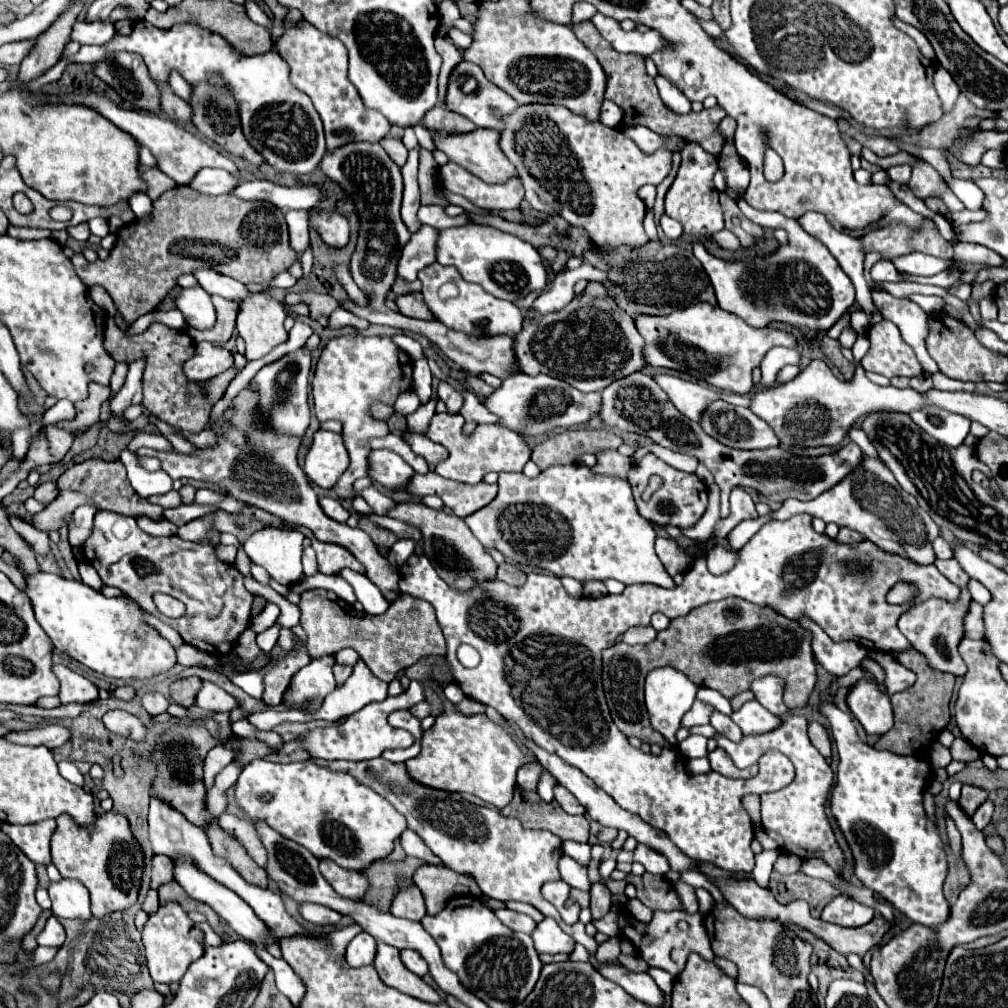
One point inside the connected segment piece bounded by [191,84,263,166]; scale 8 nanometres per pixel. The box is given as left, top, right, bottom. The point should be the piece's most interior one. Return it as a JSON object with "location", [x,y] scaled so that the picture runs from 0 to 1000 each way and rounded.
{"location":[213,114]}

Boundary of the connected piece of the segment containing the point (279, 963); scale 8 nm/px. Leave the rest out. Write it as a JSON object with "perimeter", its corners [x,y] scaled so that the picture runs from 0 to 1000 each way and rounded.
{"perimeter":[[[253,942],[255,948],[273,964],[273,974],[277,984],[281,984],[293,998],[295,992],[299,992],[299,988],[303,986],[303,978],[299,976],[299,972],[295,972],[295,966],[287,960],[287,956],[281,950],[273,950],[269,948],[265,942]]]}

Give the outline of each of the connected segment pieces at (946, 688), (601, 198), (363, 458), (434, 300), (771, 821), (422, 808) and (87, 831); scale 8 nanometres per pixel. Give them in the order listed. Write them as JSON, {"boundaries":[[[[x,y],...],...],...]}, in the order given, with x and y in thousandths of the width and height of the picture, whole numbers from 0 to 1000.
{"boundaries":[[[[898,645],[898,647],[890,647],[890,657],[896,659],[898,663],[906,665],[910,669],[910,677],[888,688],[886,690],[886,706],[888,706],[888,718],[882,726],[878,726],[868,742],[870,744],[882,744],[882,746],[888,746],[888,748],[906,748],[906,750],[912,750],[920,738],[924,738],[928,732],[924,732],[926,728],[934,726],[943,708],[941,708],[941,694],[943,694],[943,688],[945,688],[945,681],[947,681],[947,671],[945,669],[938,669],[938,667],[932,667],[932,665],[926,665],[920,657],[920,653],[910,647],[910,645]]],[[[519,103],[511,111],[499,115],[501,127],[495,129],[495,145],[505,161],[513,167],[513,173],[521,187],[525,202],[539,212],[553,212],[572,226],[580,226],[586,240],[594,246],[634,246],[644,240],[638,230],[640,202],[632,196],[632,187],[638,183],[654,183],[666,169],[666,151],[652,149],[650,153],[638,153],[628,139],[620,137],[612,127],[604,127],[596,121],[588,123],[574,113],[564,111],[561,105],[551,103]]],[[[334,333],[322,341],[309,379],[313,399],[311,405],[316,419],[334,417],[340,421],[338,433],[348,452],[348,462],[332,480],[332,486],[338,494],[350,494],[352,492],[350,478],[354,474],[364,472],[366,468],[368,450],[366,437],[386,431],[384,419],[374,417],[368,411],[368,403],[372,399],[392,403],[396,391],[408,387],[410,383],[408,371],[410,371],[408,353],[394,345],[386,333]]],[[[430,260],[422,264],[416,270],[416,278],[420,280],[420,296],[432,317],[441,321],[447,327],[461,329],[463,333],[495,333],[505,331],[511,333],[519,323],[519,310],[505,298],[491,296],[483,292],[477,284],[465,282],[457,276],[453,266],[449,264],[438,264],[436,260]]],[[[781,710],[777,714],[775,722],[755,728],[755,730],[739,730],[735,734],[735,738],[723,736],[723,732],[719,732],[713,726],[707,730],[707,734],[711,736],[713,742],[717,742],[725,750],[725,754],[731,762],[743,762],[743,760],[751,758],[753,752],[763,744],[771,744],[787,756],[789,774],[771,786],[761,786],[761,788],[753,790],[757,823],[761,825],[763,831],[767,831],[773,837],[773,841],[777,845],[789,847],[795,853],[803,853],[807,849],[814,851],[832,867],[838,859],[838,849],[836,849],[832,837],[828,835],[826,821],[818,808],[818,796],[820,796],[820,790],[826,780],[826,764],[818,756],[818,752],[811,746],[811,742],[803,736],[799,710]]],[[[380,752],[360,754],[360,756],[342,756],[342,754],[313,754],[314,760],[326,762],[330,766],[348,768],[354,776],[366,780],[374,788],[402,810],[404,821],[410,823],[430,847],[434,847],[439,857],[451,865],[467,867],[481,889],[491,893],[511,893],[529,897],[539,909],[547,909],[557,919],[559,913],[549,897],[539,893],[537,879],[541,875],[555,873],[553,855],[557,851],[559,833],[545,823],[521,823],[513,812],[497,810],[495,804],[483,800],[471,800],[459,794],[453,786],[426,782],[410,774],[404,766],[404,760],[384,756]]],[[[110,804],[96,808],[92,819],[84,821],[78,819],[68,808],[61,808],[57,812],[57,823],[51,831],[51,849],[63,871],[84,877],[90,887],[90,905],[94,911],[126,903],[136,895],[144,861],[144,847],[130,825],[126,810]]]]}

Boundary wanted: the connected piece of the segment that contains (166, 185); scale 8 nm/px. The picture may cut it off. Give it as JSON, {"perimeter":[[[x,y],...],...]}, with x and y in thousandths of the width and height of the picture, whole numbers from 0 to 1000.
{"perimeter":[[[148,167],[148,169],[140,171],[140,177],[142,177],[142,181],[146,183],[146,194],[148,194],[150,198],[154,198],[154,194],[160,194],[160,192],[166,190],[168,187],[174,187],[174,185],[176,185],[172,177],[164,175],[164,173],[162,173],[160,169],[156,169],[156,167]]]}

